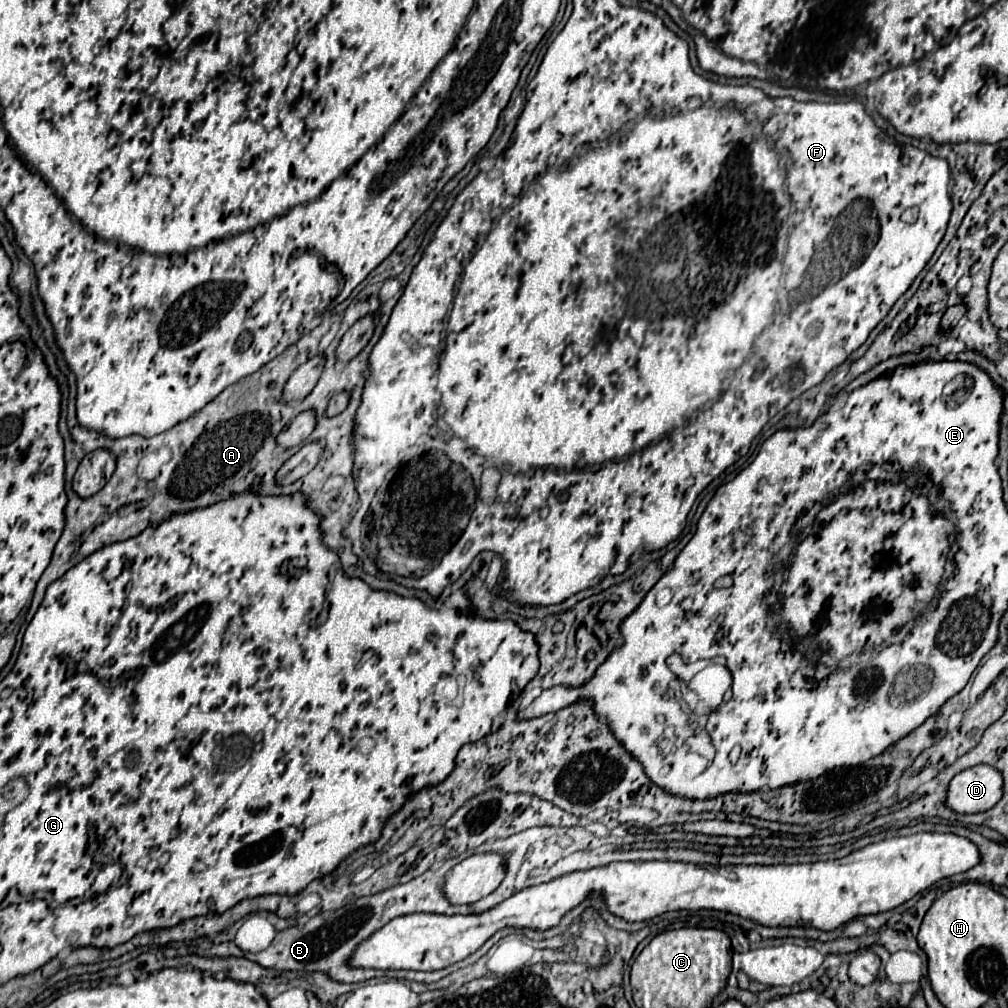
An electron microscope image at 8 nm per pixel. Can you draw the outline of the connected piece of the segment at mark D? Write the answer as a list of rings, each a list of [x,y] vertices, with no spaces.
[[[976,765],[958,773],[948,785],[946,805],[956,813],[980,813],[992,809],[1002,797],[1002,773],[990,765]]]

